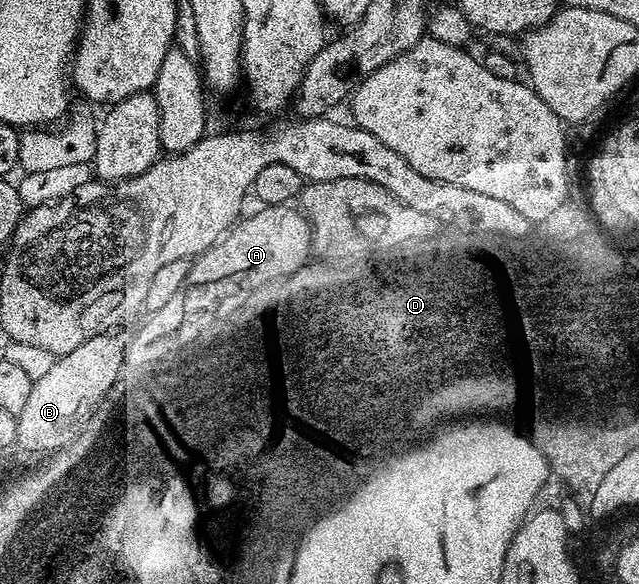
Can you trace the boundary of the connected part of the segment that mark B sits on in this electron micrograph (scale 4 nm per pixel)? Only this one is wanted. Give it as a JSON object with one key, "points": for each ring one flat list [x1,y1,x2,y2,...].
{"points":[[102,333,81,343,77,351,56,356,47,374,31,382,29,400,17,415,17,445,25,454,32,455,38,448,70,445,76,430,88,428,93,413,118,379,116,369,121,362,125,341,115,336]]}

